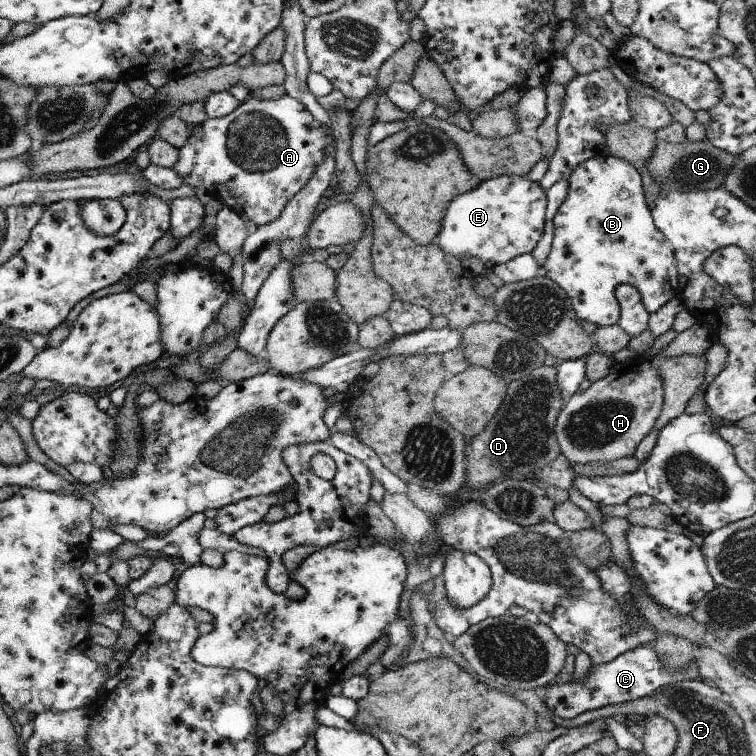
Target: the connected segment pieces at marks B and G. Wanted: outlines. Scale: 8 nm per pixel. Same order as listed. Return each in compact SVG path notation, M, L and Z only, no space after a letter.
M609 154L605 156L596 156L591 160L585 160L585 162L579 164L579 166L571 172L571 176L567 178L567 195L565 196L565 200L563 200L561 205L557 208L552 219L552 246L550 247L549 254L547 254L547 258L545 258L543 264L541 264L540 274L550 278L563 292L565 292L566 296L569 296L571 306L577 319L591 322L591 324L595 324L597 327L613 325L619 320L620 306L618 305L614 292L615 288L621 283L629 284L629 286L633 286L633 288L639 292L639 296L641 296L641 304L643 304L643 308L645 308L649 314L657 312L661 306L665 305L671 300L671 298L673 298L673 296L678 294L677 273L672 248L666 242L663 234L653 226L653 218L651 218L650 209L647 207L645 199L643 198L641 184L641 176L637 173L637 169L626 160L621 160L620 158Z
M706 138L699 142L683 141L676 145L658 141L646 162L646 168L652 180L665 192L675 189L679 192L693 192L721 187L727 168L735 164L736 160L737 155L729 155L713 146Z

